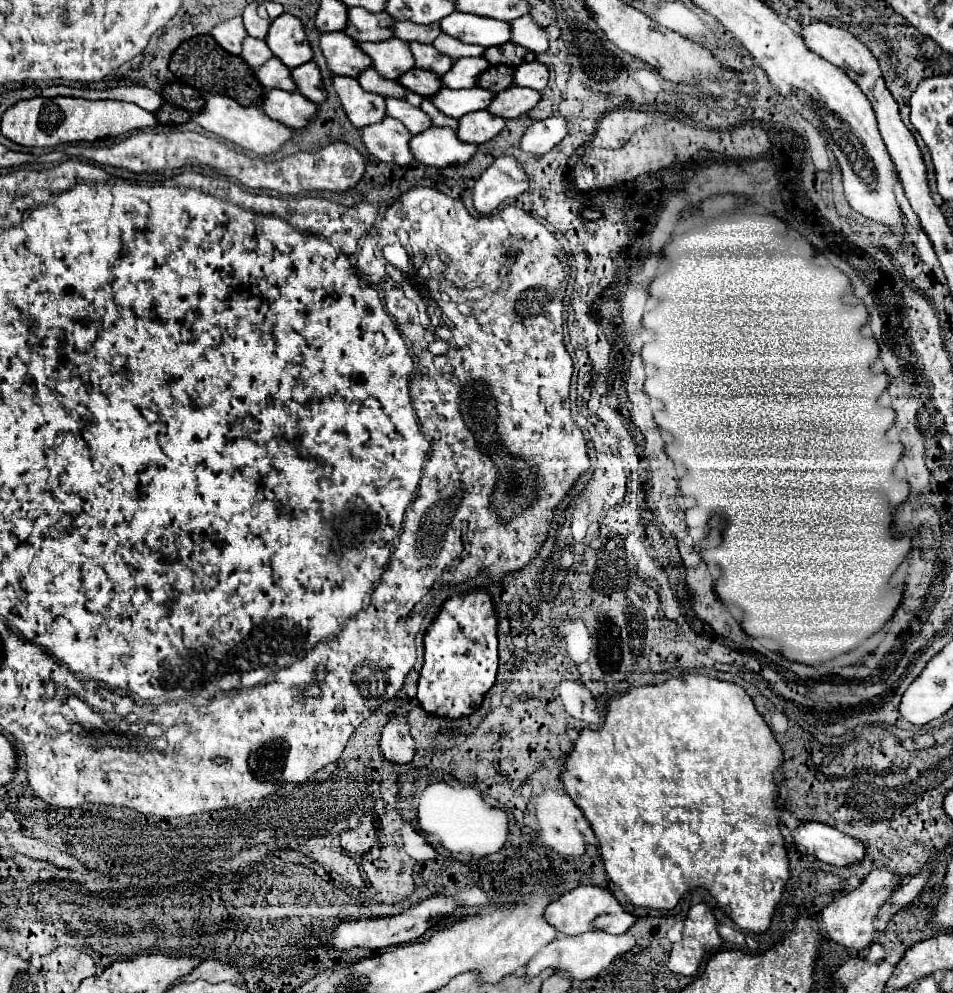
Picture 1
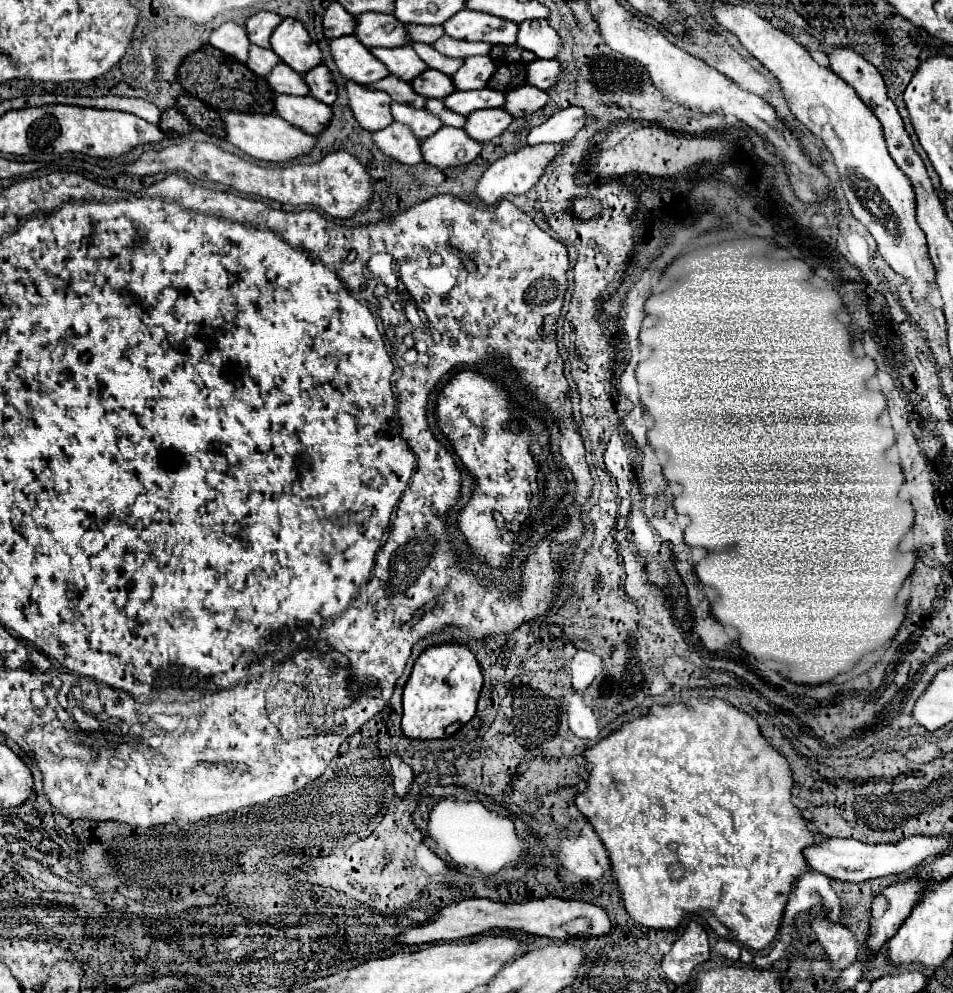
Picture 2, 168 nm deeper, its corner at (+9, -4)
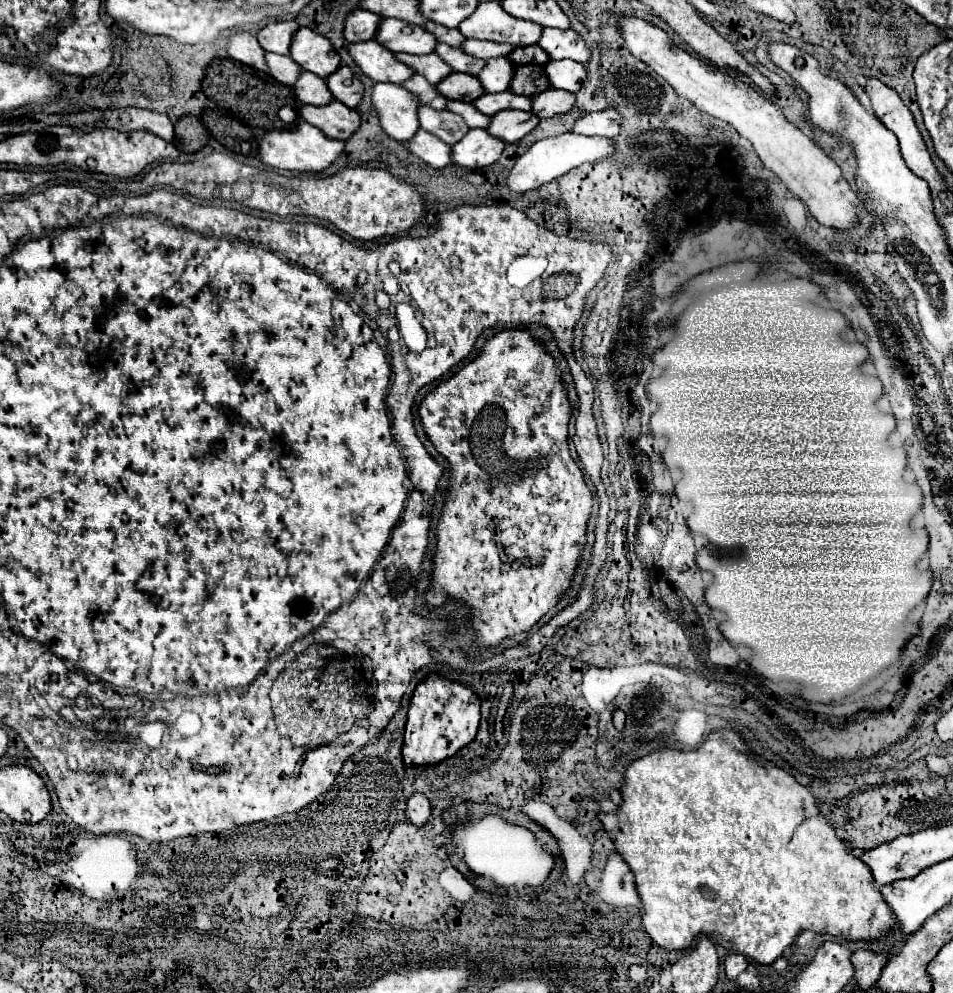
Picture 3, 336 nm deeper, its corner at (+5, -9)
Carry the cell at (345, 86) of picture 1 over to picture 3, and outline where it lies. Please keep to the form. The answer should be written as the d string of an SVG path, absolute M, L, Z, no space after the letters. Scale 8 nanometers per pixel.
M375 83L373 105L379 113L381 127L397 141L409 141L419 129L419 99L397 83Z

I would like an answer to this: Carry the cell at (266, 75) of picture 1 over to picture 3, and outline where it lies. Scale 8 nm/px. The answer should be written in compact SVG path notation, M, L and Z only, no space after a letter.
M303 71L299 81L295 83L295 95L301 103L305 105L327 105L331 103L335 97L329 93L329 87L327 87L327 81L317 77L315 73L309 73L309 71Z

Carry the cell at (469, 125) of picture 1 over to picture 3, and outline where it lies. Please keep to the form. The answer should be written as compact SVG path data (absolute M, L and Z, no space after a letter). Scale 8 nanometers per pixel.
M499 111L491 117L487 131L505 143L517 143L539 125L539 117L527 111Z

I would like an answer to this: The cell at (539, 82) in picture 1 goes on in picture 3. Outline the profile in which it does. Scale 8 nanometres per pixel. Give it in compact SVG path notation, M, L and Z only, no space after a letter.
M561 59L561 61L549 61L545 65L551 87L555 89L565 89L571 93L577 93L587 79L587 69L583 63L571 61L571 59Z

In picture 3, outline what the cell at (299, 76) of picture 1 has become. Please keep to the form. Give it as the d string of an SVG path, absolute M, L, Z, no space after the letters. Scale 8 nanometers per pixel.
M347 65L339 67L333 75L329 75L327 83L329 83L333 97L337 101L345 103L347 107L357 107L361 103L363 83L355 77L355 73Z

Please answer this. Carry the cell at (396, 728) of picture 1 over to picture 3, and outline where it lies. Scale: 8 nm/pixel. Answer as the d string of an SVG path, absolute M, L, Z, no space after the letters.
M415 793L409 801L407 801L407 809L405 809L407 817L417 825L423 827L429 819L431 819L431 803L425 795Z

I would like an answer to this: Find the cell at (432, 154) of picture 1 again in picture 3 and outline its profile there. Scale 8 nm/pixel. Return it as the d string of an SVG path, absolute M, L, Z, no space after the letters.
M471 129L463 141L453 145L453 163L463 167L487 167L495 163L505 149L505 143L487 133L487 129Z

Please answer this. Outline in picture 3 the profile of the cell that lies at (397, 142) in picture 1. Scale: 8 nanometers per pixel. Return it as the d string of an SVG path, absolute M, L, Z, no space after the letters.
M419 129L419 133L407 145L413 155L417 155L421 161L429 163L435 169L441 169L441 167L447 167L453 163L451 161L451 145L443 143L439 137L431 135L423 129Z

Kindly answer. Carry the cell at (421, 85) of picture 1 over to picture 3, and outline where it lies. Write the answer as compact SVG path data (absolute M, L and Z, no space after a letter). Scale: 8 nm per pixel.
M451 73L447 79L443 79L437 85L439 93L445 95L447 99L457 99L457 101L475 101L481 95L485 95L481 81L475 75L469 73Z

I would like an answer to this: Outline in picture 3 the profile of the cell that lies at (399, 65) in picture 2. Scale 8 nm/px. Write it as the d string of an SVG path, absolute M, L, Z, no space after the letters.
M397 53L395 55L399 61L403 61L405 65L413 67L415 73L423 73L427 77L427 81L431 81L433 85L437 85L439 81L443 81L449 73L453 73L453 69L437 55L437 53L429 53L429 55L407 55L407 53Z

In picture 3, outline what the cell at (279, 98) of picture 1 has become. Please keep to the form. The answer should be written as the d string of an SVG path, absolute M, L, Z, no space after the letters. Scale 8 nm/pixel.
M331 101L329 105L323 107L301 105L299 115L307 123L327 133L331 139L341 139L341 141L347 141L361 125L361 115L339 101Z

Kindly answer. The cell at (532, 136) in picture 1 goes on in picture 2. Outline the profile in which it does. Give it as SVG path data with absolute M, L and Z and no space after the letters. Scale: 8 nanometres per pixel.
M569 106L565 110L555 112L551 118L547 118L541 126L531 128L529 136L527 136L527 144L529 146L537 146L537 144L549 144L549 142L567 142L575 136L575 132L579 132L579 128L583 128L583 108L579 106Z

